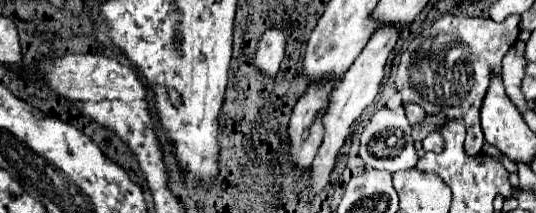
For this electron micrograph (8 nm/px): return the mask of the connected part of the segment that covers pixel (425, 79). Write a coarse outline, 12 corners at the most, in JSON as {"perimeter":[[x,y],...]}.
{"perimeter":[[444,16],[400,58],[406,104],[468,126],[520,34],[520,16]]}

